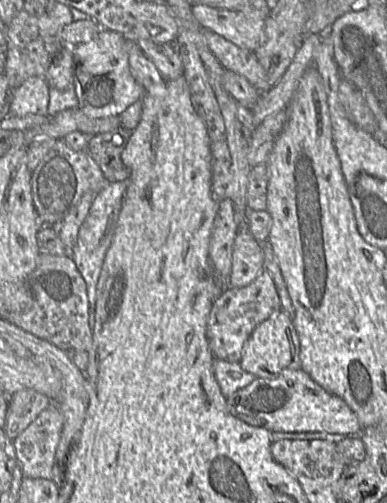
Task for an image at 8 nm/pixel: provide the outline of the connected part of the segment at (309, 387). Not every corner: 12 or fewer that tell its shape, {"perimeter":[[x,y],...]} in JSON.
{"perimeter":[[302,368],[255,378],[229,412],[270,432],[359,435],[340,397]]}

